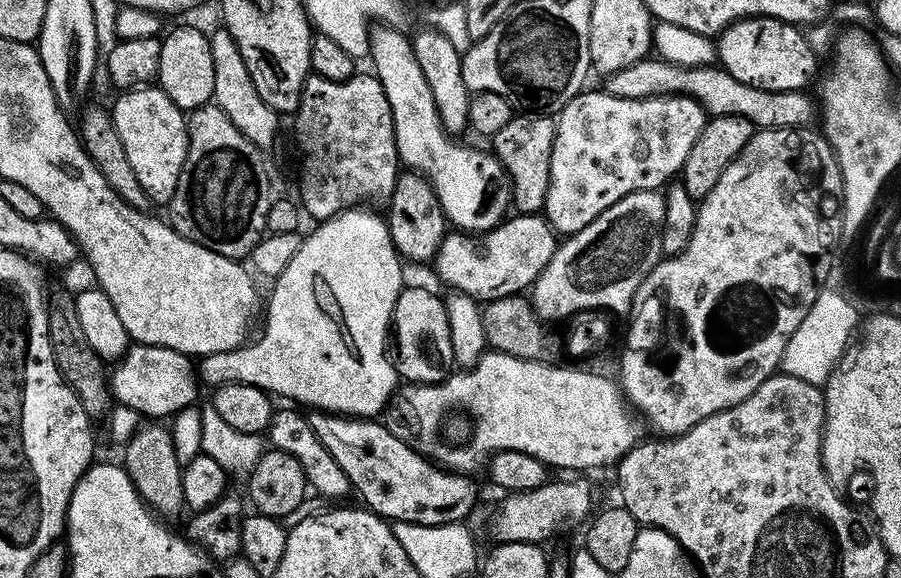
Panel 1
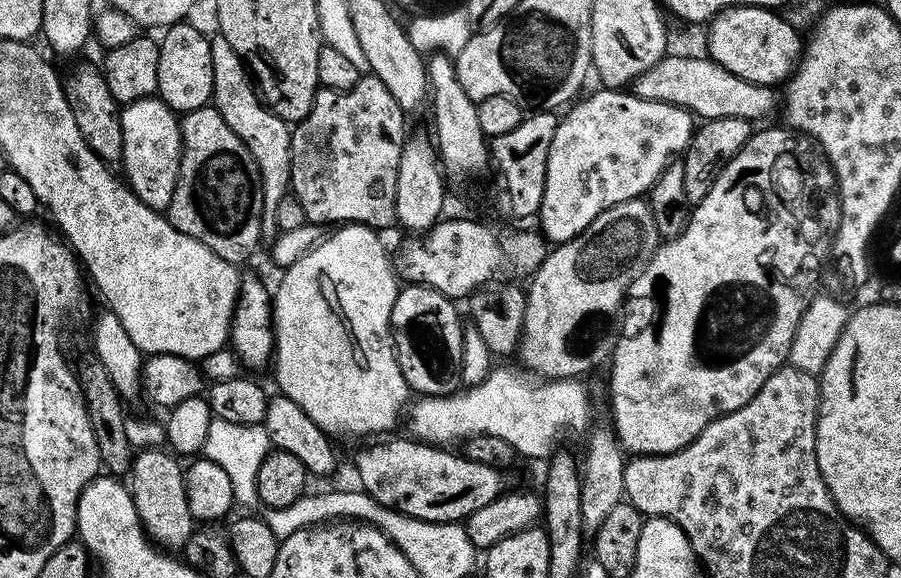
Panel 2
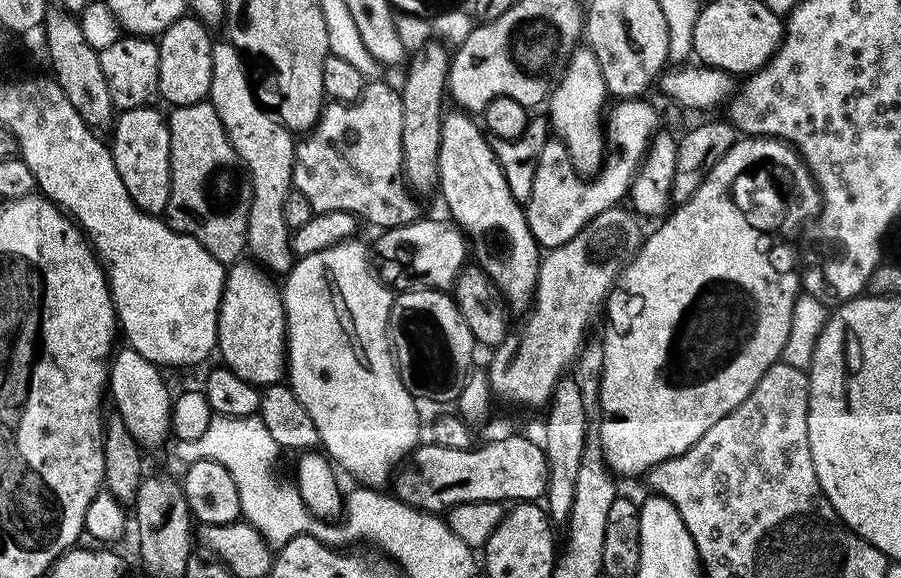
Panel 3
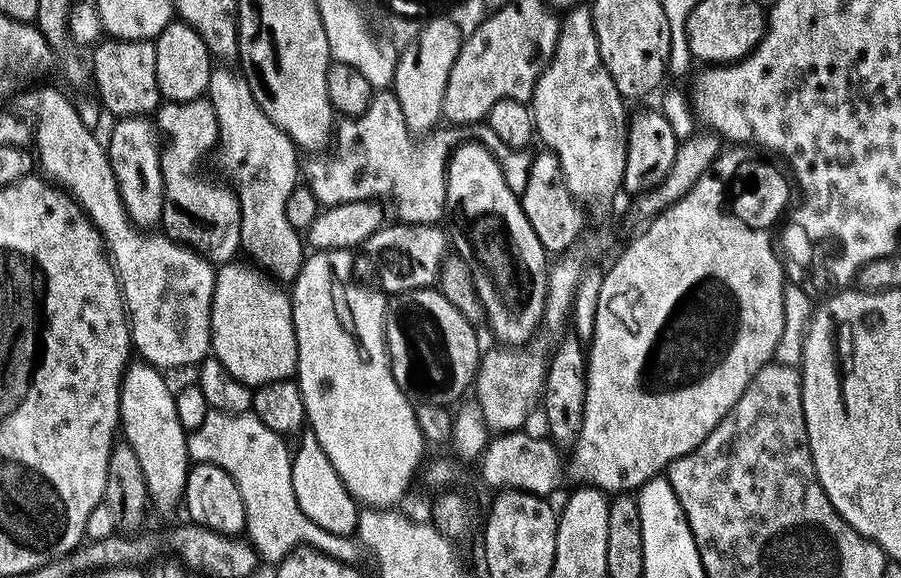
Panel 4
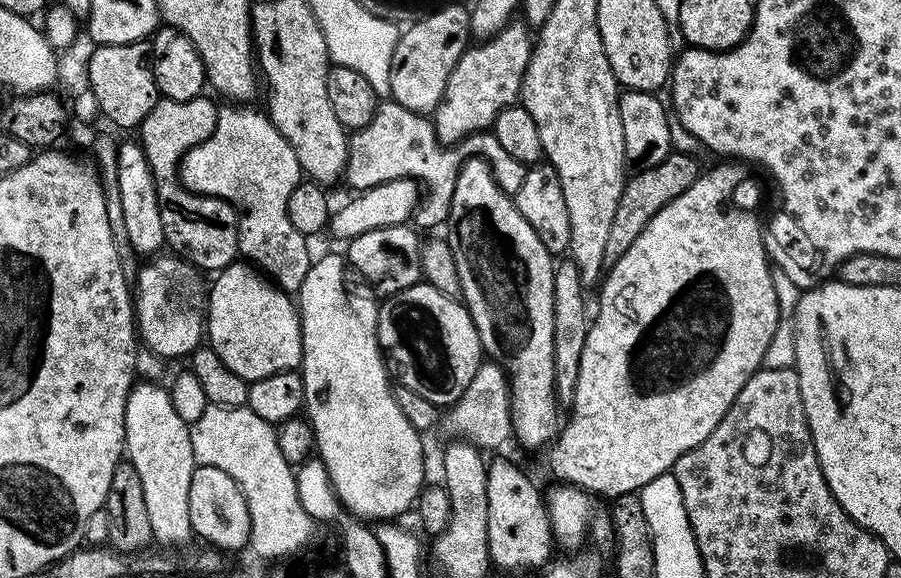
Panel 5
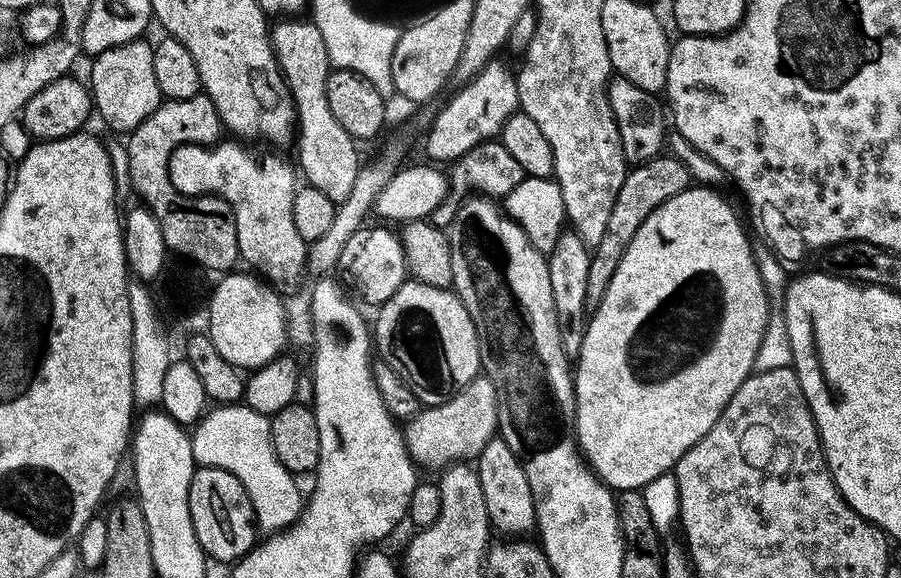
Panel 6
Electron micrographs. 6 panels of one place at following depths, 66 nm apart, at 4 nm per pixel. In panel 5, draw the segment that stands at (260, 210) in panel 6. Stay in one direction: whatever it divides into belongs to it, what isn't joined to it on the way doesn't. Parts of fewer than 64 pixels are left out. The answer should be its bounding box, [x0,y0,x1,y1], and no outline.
[178,102,314,294]

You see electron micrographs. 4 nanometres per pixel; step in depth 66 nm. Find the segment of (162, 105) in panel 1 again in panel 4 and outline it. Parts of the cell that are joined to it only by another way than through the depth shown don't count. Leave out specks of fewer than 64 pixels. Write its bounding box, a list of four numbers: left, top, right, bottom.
[106,116,164,229]

